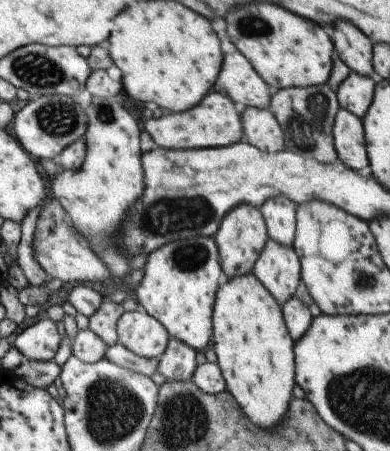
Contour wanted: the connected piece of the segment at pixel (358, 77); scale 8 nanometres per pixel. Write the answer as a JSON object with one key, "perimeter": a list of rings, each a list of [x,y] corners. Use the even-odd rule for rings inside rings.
{"perimeter":[[[349,70],[349,74],[338,84],[335,91],[337,104],[362,119],[372,101],[374,84],[374,76]]]}

